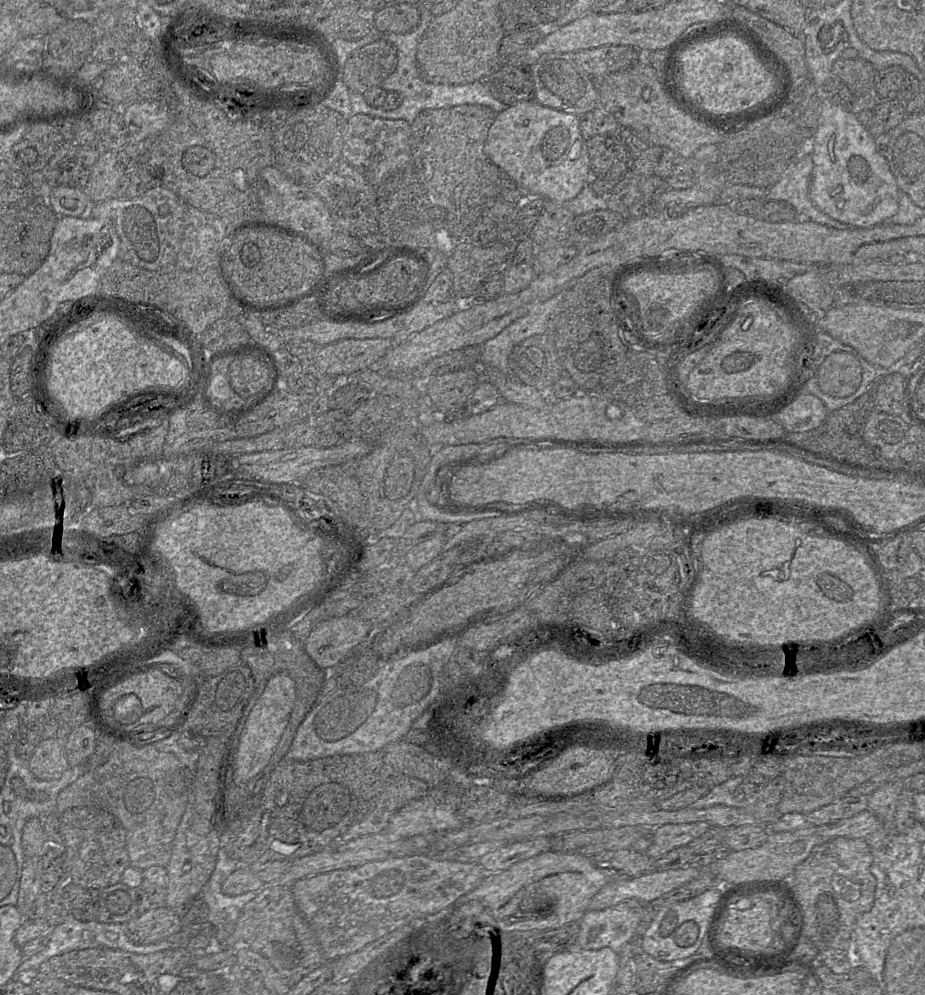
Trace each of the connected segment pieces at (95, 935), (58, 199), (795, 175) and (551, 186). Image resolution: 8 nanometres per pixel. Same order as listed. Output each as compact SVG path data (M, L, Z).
M69 916L62 924L52 927L49 933L49 942L45 949L31 956L24 957L17 969L16 977L19 975L31 975L43 963L50 958L75 950L84 950L91 948L109 948L135 954L151 954L174 948L173 936L157 943L148 945L134 944L126 935L125 924L106 924L98 921L79 921Z
M54 186L49 197L49 206L62 216L79 217L90 202L86 192L68 186Z
M808 144L789 164L778 182L768 188L766 200L785 201L791 204L795 209L795 220L798 222L816 222L839 230L861 228L837 221L813 204L809 196L812 171L813 160Z
M533 100L516 102L496 114L484 145L485 155L513 178L528 198L541 197L564 204L585 186L590 161L580 133L579 117Z

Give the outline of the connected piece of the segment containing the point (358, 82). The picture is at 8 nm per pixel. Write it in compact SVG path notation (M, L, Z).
M378 39L356 51L346 61L342 70L342 80L352 93L364 94L373 87L380 87L397 66L397 50L393 43L386 39Z

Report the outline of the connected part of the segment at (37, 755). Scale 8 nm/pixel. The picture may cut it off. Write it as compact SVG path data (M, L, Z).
M56 737L43 739L38 744L29 759L30 770L37 779L59 779L69 769L65 744Z

